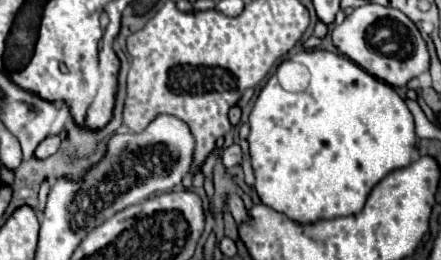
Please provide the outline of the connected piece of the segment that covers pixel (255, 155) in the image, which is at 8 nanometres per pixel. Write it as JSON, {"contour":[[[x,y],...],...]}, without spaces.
{"contour":[[[300,50],[294,58],[296,62],[283,61],[269,76],[248,118],[248,152],[256,176],[254,190],[262,204],[298,222],[358,214],[370,190],[386,174],[412,162],[416,146],[414,118],[390,84],[374,78],[350,58],[328,50]]]}

